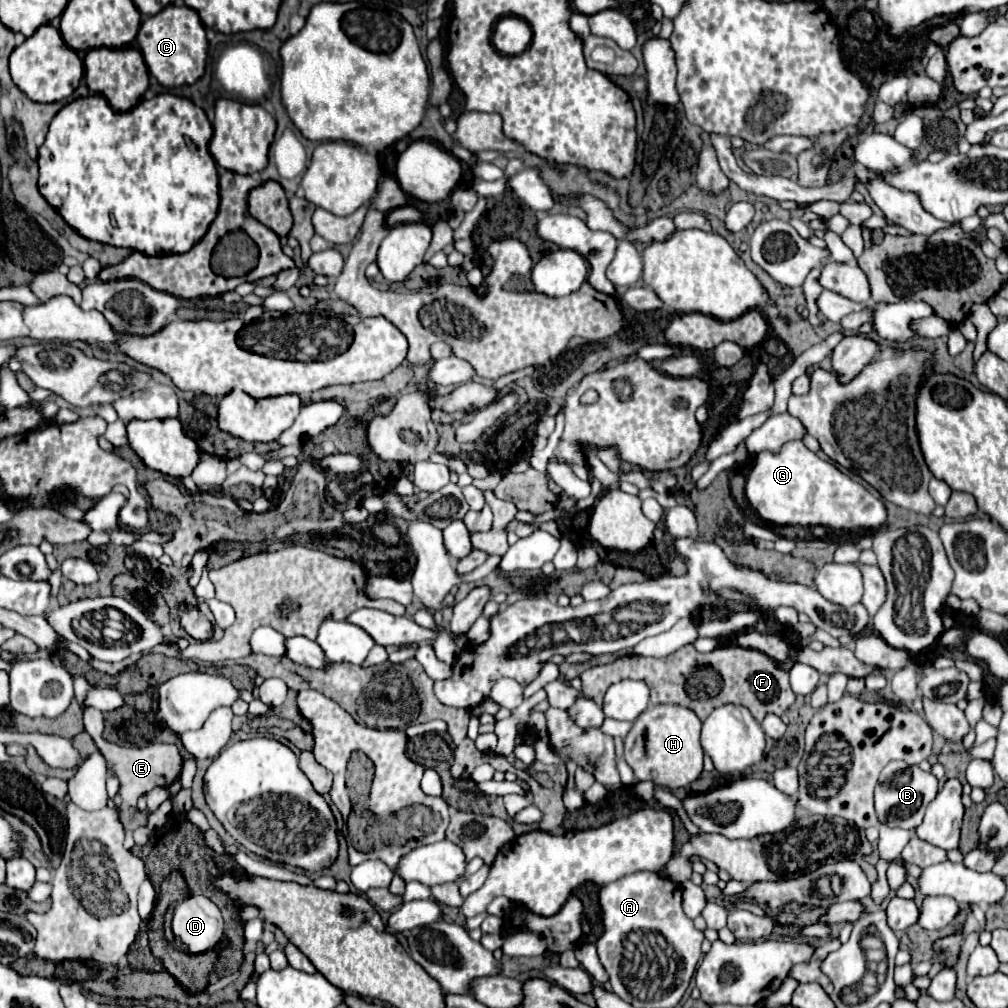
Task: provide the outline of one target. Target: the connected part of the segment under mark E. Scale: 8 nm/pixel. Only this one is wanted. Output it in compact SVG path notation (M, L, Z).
M88 707L84 711L84 727L96 741L96 747L106 757L106 761L112 763L112 767L116 767L116 777L120 781L120 797L126 805L134 807L138 797L146 795L154 787L170 787L174 781L180 779L182 757L176 745L152 743L152 747L120 747L116 743L108 743L104 739L104 713L94 707Z

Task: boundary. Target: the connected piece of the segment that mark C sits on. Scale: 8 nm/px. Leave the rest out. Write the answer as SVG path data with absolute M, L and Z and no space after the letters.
M168 5L160 13L146 17L140 25L136 41L140 43L148 71L164 87L192 85L206 71L206 59L208 59L206 31L204 31L204 25L200 23L200 17L196 15L196 11L192 11L186 5L184 7Z

